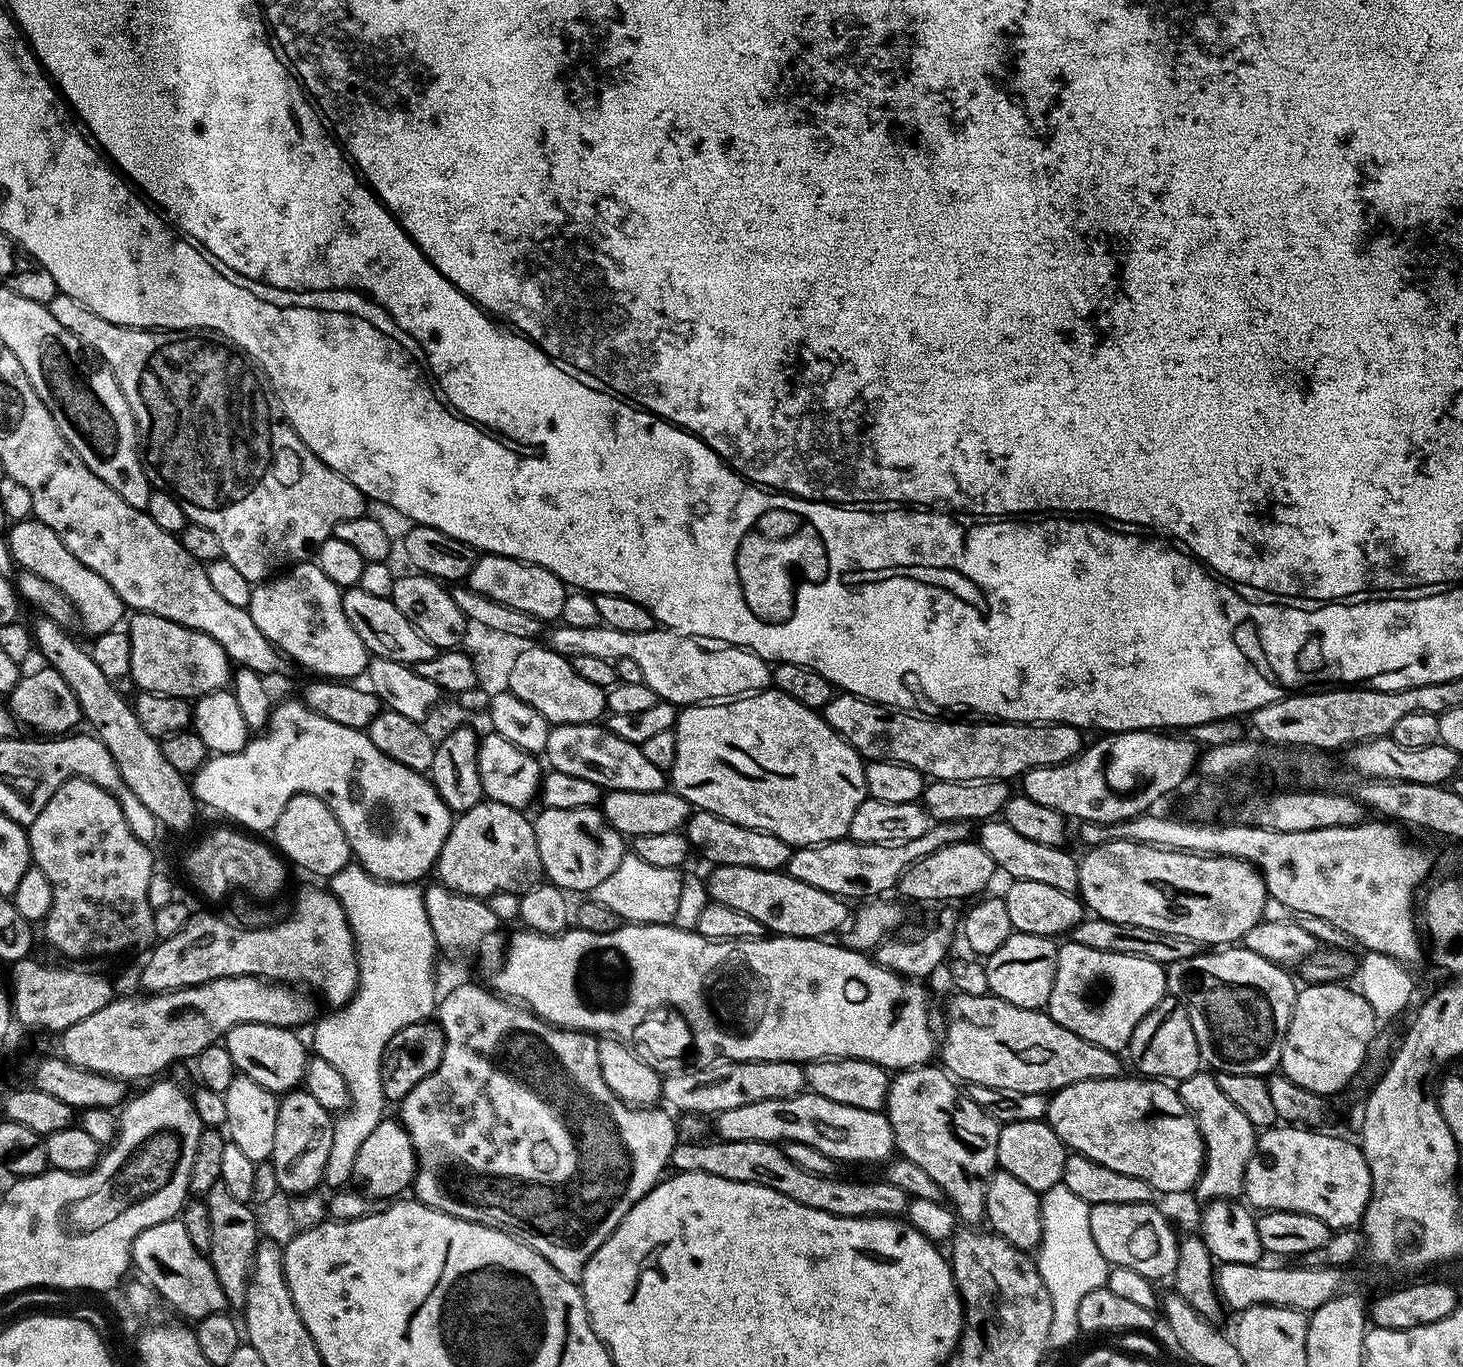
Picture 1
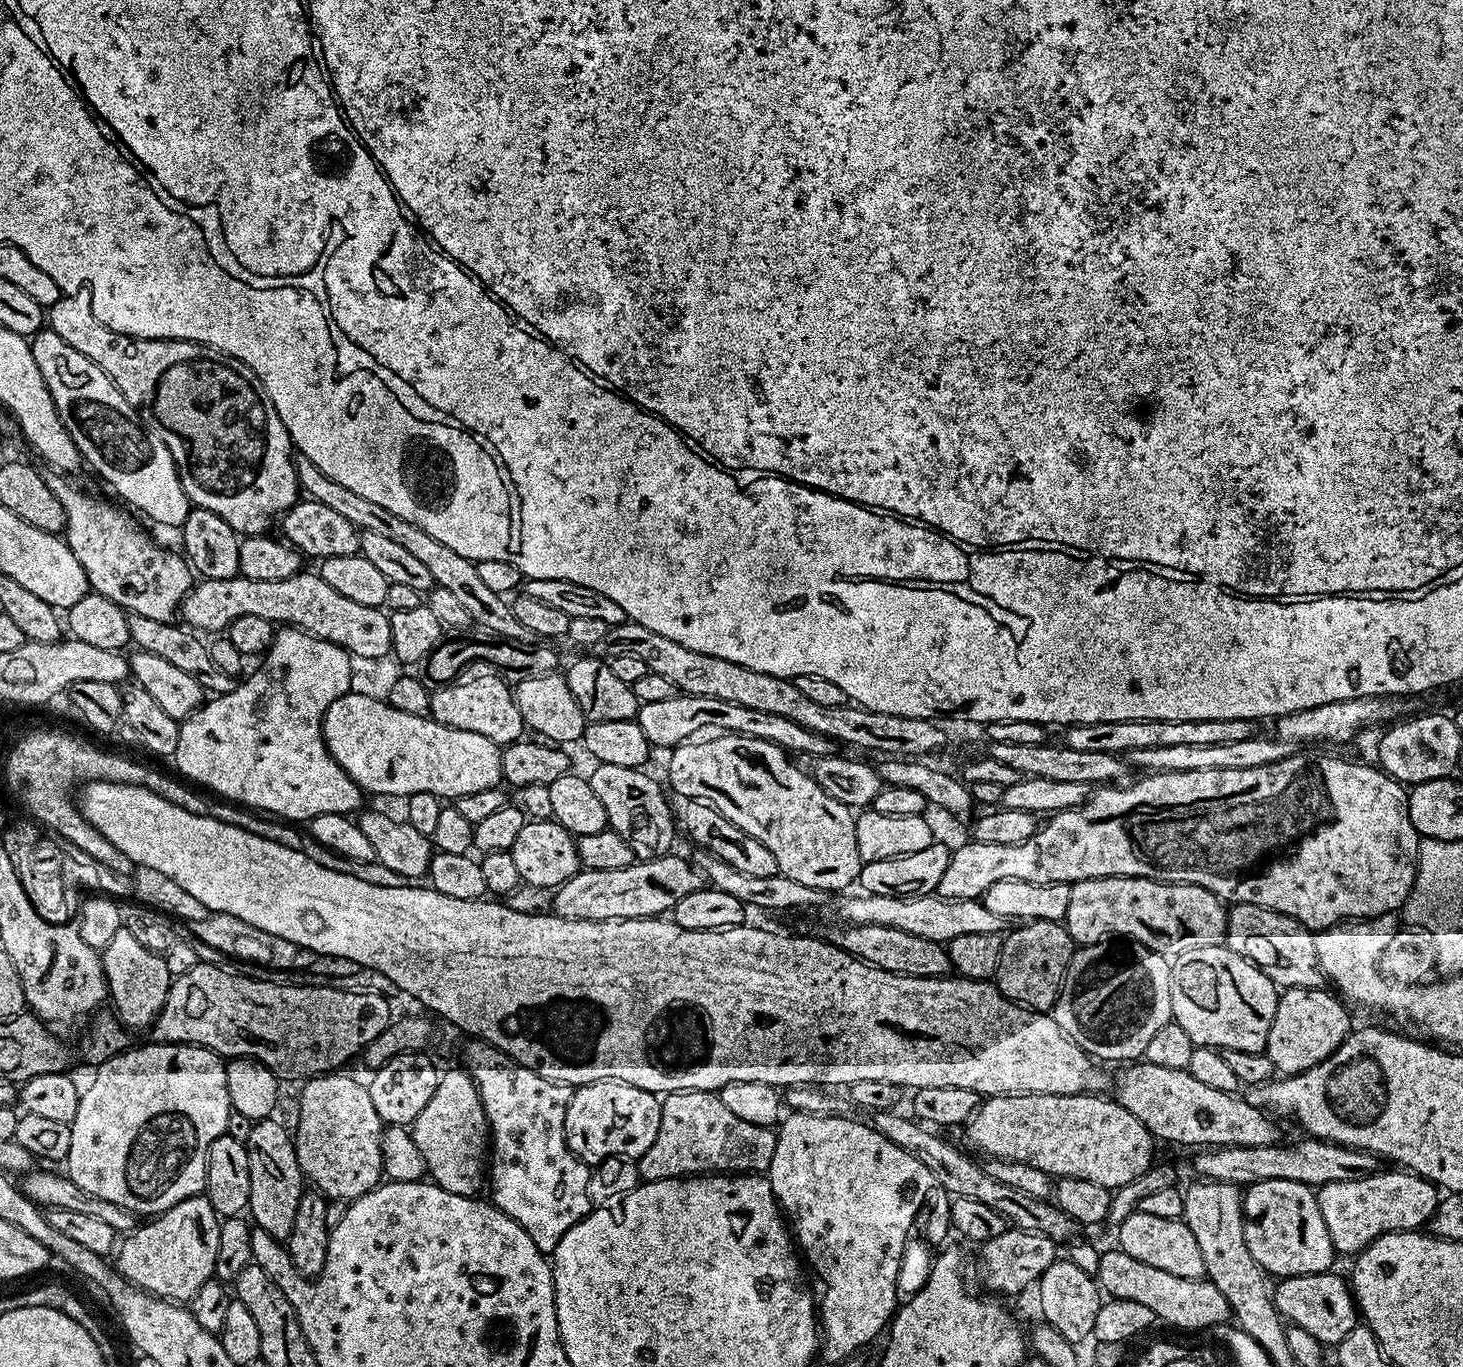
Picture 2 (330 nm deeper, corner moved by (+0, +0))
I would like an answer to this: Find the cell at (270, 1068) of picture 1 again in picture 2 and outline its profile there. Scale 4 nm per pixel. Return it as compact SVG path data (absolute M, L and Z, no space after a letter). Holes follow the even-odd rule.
M333 1070L305 1079L308 1081L300 1092L300 1121L294 1127L294 1143L300 1169L310 1181L311 1187L332 1202L357 1200L381 1183L384 1176L384 1155L380 1145L382 1122L378 1118L378 1110L374 1110L374 1102L370 1102L367 1087L363 1083L359 1084L354 1077L344 1074L343 1071Z

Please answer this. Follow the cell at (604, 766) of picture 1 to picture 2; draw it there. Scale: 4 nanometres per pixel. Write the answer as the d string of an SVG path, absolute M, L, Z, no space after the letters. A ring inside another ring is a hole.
M596 764L592 776L587 777L589 786L598 794L598 802L606 806L608 828L618 833L631 846L640 860L651 860L671 853L672 839L678 834L678 820L674 808L668 805L664 792L656 780L647 776L647 771L626 766Z

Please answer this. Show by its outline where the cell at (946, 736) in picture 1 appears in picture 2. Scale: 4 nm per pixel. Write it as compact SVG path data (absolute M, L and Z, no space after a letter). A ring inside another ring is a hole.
M677 694L666 698L666 702L650 702L649 704L641 704L638 713L638 722L642 726L642 734L646 734L649 745L665 750L671 750L678 744L691 741L703 728L716 728L712 730L723 730L728 734L739 734L742 736L753 736L754 738L762 738L768 742L774 742L785 752L789 754L797 754L801 752L807 758L815 758L817 756L831 756L837 751L837 741L829 739L827 736L818 734L814 730L810 730L806 726L802 726L798 722L790 722L790 718L782 718L778 714L762 714L758 710L750 710L746 706L738 706L730 702L722 702L718 698L702 698L701 696L686 696Z

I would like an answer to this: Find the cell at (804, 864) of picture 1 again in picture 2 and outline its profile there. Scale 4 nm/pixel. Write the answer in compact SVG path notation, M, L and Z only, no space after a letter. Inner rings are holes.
M665 854L651 860L633 862L618 870L581 870L555 889L551 911L567 920L647 920L660 918L686 894L702 886L702 876L691 863L677 854Z

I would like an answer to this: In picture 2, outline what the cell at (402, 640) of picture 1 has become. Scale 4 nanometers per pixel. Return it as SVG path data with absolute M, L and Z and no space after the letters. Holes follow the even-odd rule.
M301 570L297 576L278 582L254 582L239 575L228 579L199 581L181 604L180 616L191 629L216 634L225 631L235 618L254 614L266 618L276 626L291 626L309 632L311 636L334 642L351 655L367 658L387 657L392 652L389 613L384 608L362 606L326 586L315 571Z

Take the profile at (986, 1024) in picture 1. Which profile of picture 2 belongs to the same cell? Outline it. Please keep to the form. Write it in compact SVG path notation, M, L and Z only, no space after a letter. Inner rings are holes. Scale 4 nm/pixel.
M1128 1062L1117 1068L1120 1069L1116 1072L1116 1103L1130 1110L1157 1141L1200 1144L1196 1146L1266 1146L1281 1139L1279 1130L1255 1103L1240 1108L1233 1093L1213 1090L1196 1081L1187 1070L1166 1070L1166 1066L1147 1062Z

